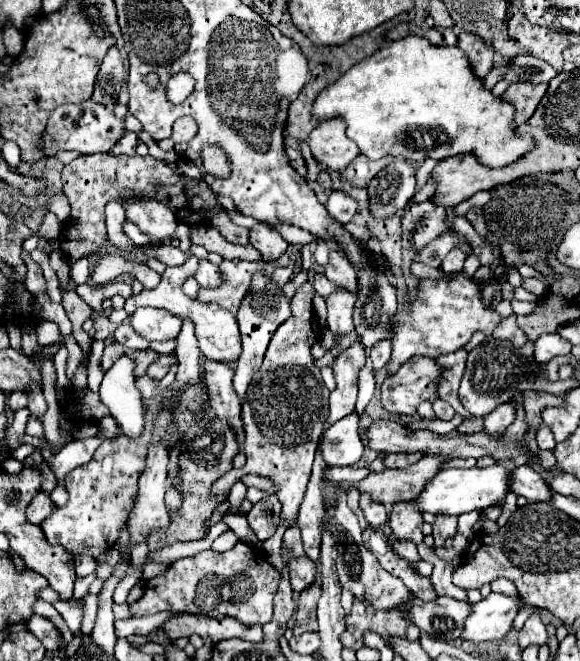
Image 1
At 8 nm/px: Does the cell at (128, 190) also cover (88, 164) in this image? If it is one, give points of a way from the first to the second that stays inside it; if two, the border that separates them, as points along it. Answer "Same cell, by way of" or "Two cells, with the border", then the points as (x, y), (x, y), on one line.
Same cell, by way of (104, 184)

